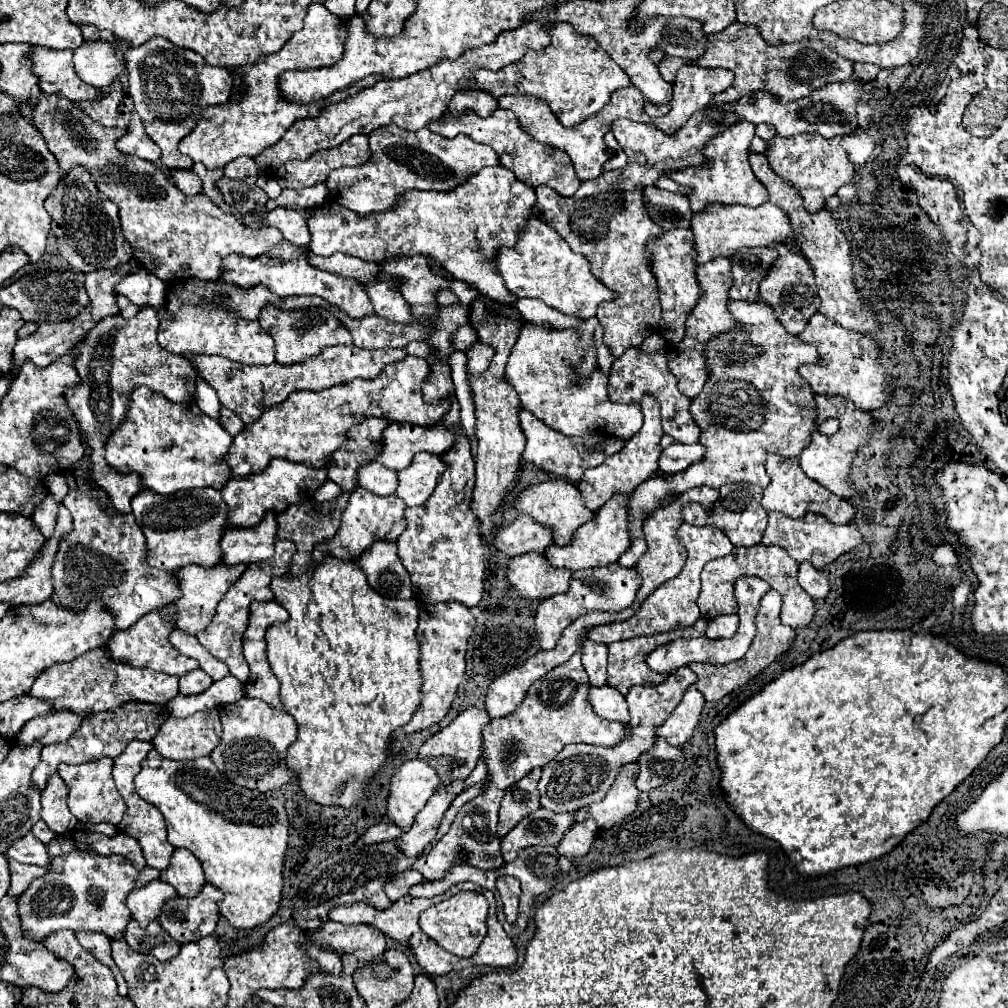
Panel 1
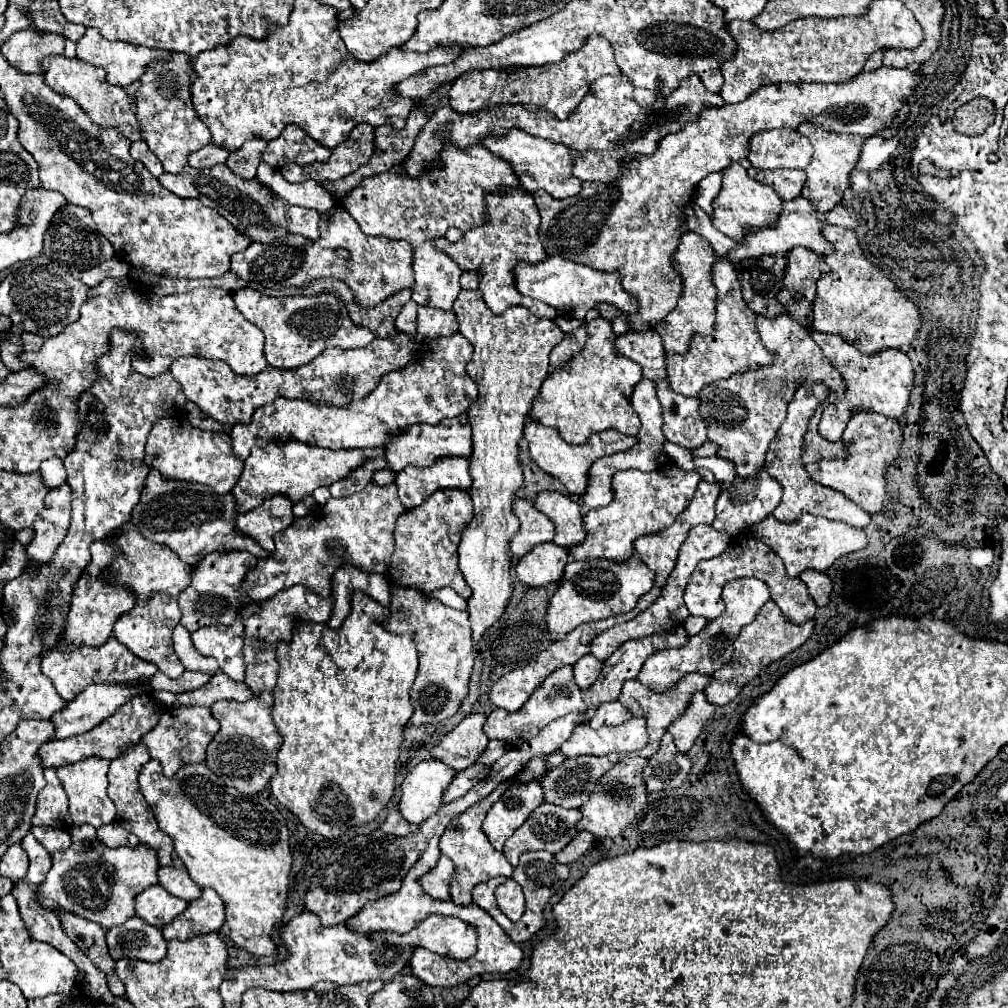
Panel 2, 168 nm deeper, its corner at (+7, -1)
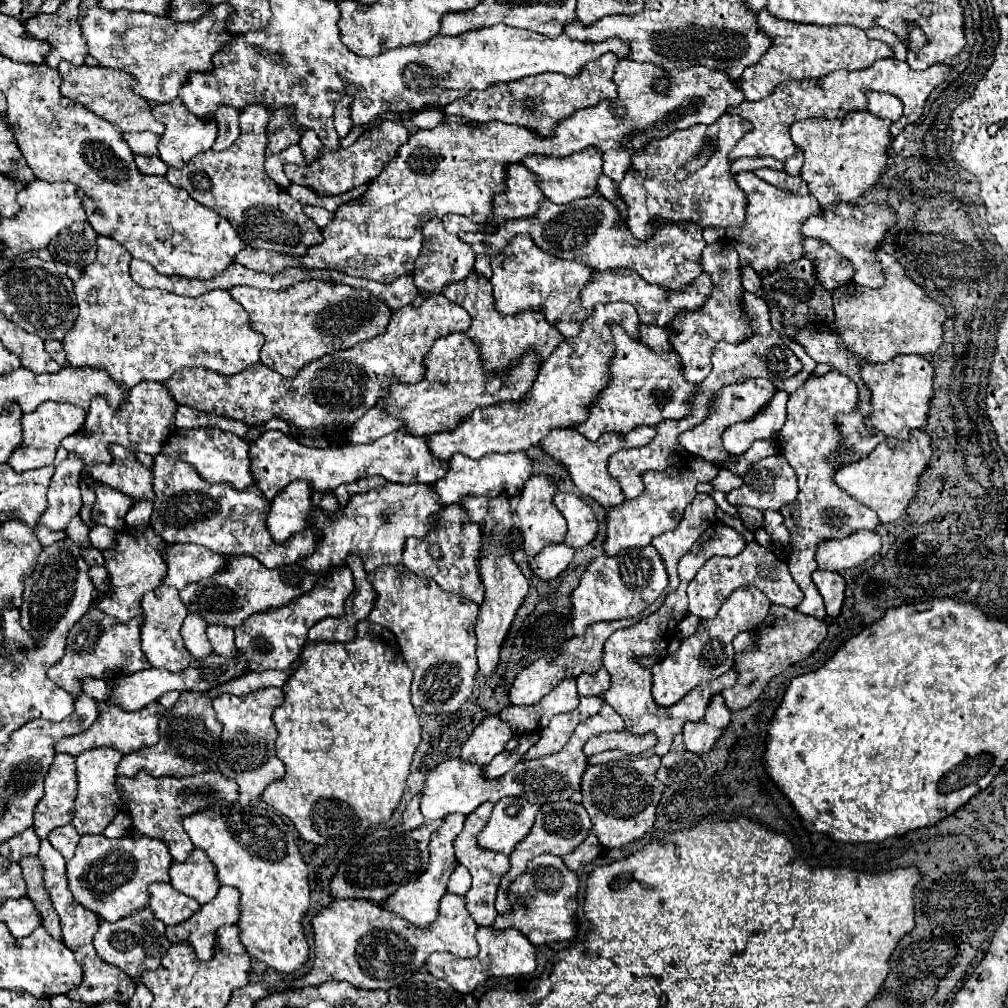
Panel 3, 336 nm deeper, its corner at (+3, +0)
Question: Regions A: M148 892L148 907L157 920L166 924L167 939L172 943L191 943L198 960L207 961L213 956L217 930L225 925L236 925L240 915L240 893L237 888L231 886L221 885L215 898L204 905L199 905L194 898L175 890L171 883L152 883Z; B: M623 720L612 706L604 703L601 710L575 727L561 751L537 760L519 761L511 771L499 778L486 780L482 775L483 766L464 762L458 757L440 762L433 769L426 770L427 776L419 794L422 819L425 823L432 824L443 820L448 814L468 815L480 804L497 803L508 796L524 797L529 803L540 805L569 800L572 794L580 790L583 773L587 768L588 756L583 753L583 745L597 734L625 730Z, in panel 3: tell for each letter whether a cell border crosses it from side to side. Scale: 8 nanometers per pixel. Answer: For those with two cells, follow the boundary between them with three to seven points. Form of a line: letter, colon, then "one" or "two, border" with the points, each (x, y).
A: two, border (201, 907), (182, 922), (166, 927)
B: one

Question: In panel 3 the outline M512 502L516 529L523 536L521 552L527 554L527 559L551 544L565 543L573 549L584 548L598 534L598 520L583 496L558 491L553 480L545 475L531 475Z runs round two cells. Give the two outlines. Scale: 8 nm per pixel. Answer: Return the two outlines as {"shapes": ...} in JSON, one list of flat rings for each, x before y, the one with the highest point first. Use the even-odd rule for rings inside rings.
{"shapes":[[[531,475,523,486,518,496,512,498,514,517,516,517,516,529,523,536,522,554,527,554,527,559,539,554,545,546,564,543,567,535,567,522,553,505,553,497,558,493,558,488,552,479,545,475]],[[558,491,552,502,567,522,564,543,573,549,588,546,598,534,598,520,583,496]]]}

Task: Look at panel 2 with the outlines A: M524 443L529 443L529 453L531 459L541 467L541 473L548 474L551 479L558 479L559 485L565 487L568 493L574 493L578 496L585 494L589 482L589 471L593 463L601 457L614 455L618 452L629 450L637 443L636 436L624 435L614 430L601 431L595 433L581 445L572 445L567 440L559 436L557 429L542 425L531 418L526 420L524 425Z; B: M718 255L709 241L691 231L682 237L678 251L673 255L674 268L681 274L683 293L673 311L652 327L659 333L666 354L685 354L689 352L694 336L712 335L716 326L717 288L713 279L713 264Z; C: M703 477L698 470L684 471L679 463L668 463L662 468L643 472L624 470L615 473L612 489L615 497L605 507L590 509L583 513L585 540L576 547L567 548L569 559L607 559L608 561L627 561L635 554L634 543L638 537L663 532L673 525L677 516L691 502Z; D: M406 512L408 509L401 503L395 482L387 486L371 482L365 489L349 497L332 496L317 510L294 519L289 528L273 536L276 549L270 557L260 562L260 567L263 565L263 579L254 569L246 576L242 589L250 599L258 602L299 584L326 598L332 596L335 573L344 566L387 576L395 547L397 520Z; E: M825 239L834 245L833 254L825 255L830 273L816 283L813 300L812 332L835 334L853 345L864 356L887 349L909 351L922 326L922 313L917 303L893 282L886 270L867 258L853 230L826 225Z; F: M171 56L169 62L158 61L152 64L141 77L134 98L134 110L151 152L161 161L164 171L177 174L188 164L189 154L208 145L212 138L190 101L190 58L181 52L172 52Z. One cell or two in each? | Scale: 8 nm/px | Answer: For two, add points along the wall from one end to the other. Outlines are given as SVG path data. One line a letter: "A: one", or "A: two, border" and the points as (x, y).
A: one
B: one
C: one
D: one
E: one
F: one

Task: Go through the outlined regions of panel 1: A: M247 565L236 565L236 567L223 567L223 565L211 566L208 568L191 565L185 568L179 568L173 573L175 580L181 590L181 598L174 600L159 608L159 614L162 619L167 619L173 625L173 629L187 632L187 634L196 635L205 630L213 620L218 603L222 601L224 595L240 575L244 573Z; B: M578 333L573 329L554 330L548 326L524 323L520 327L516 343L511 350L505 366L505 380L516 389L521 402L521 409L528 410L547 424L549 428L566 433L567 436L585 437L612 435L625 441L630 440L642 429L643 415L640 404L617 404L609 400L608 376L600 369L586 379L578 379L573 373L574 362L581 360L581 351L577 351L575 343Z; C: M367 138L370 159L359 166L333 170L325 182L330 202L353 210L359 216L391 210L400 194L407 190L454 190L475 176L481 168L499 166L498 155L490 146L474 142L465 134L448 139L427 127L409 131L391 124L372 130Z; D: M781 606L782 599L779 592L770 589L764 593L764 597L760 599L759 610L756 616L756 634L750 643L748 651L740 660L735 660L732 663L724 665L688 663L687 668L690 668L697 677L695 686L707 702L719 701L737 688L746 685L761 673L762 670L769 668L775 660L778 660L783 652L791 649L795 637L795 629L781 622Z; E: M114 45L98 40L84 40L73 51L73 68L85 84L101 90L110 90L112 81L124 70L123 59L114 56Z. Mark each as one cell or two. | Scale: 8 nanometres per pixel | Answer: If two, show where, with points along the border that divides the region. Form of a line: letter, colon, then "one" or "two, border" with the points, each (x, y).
A: one
B: one
C: one
D: one
E: one

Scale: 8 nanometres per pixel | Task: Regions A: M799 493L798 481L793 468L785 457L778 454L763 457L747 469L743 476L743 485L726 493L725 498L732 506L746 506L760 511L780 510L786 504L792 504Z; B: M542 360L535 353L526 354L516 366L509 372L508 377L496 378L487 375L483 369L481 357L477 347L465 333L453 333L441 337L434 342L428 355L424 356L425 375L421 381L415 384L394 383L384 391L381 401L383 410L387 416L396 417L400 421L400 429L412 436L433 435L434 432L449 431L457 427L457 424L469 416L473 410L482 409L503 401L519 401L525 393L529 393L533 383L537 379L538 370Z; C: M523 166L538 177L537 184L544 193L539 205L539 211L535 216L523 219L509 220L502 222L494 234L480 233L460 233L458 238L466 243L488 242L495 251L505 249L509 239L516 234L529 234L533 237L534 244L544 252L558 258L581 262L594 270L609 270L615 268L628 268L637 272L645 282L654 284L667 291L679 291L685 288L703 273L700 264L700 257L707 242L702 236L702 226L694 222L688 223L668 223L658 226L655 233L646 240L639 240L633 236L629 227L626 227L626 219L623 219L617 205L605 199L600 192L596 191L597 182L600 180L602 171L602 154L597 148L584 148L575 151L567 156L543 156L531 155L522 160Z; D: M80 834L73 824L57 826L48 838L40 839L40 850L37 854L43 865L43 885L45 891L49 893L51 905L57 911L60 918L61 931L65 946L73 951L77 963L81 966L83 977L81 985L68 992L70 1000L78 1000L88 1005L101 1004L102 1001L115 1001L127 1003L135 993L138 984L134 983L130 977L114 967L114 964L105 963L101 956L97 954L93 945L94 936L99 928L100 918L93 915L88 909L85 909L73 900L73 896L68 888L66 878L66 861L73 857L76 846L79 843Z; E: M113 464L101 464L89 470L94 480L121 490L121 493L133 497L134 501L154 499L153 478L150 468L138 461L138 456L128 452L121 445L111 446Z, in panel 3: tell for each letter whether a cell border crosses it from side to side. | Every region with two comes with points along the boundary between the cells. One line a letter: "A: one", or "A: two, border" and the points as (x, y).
A: one
B: one
C: two, border (596, 191), (566, 203), (555, 203), (545, 198)
D: two, border (46, 838), (57, 850), (65, 861)
E: one

